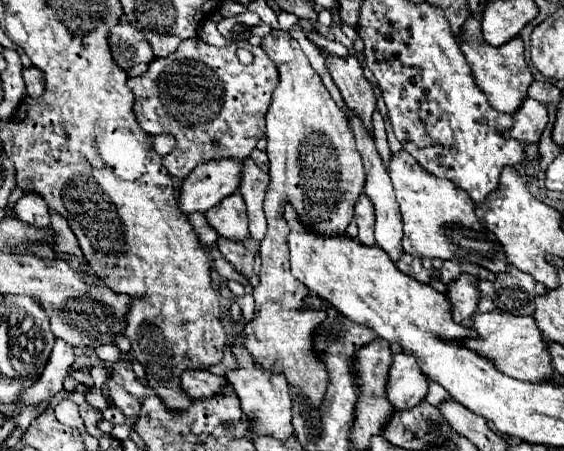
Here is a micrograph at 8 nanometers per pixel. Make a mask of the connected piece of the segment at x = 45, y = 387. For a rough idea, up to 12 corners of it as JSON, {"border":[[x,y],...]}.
{"border":[[57,339],[43,375],[19,401],[37,405],[63,389],[75,349]]}

